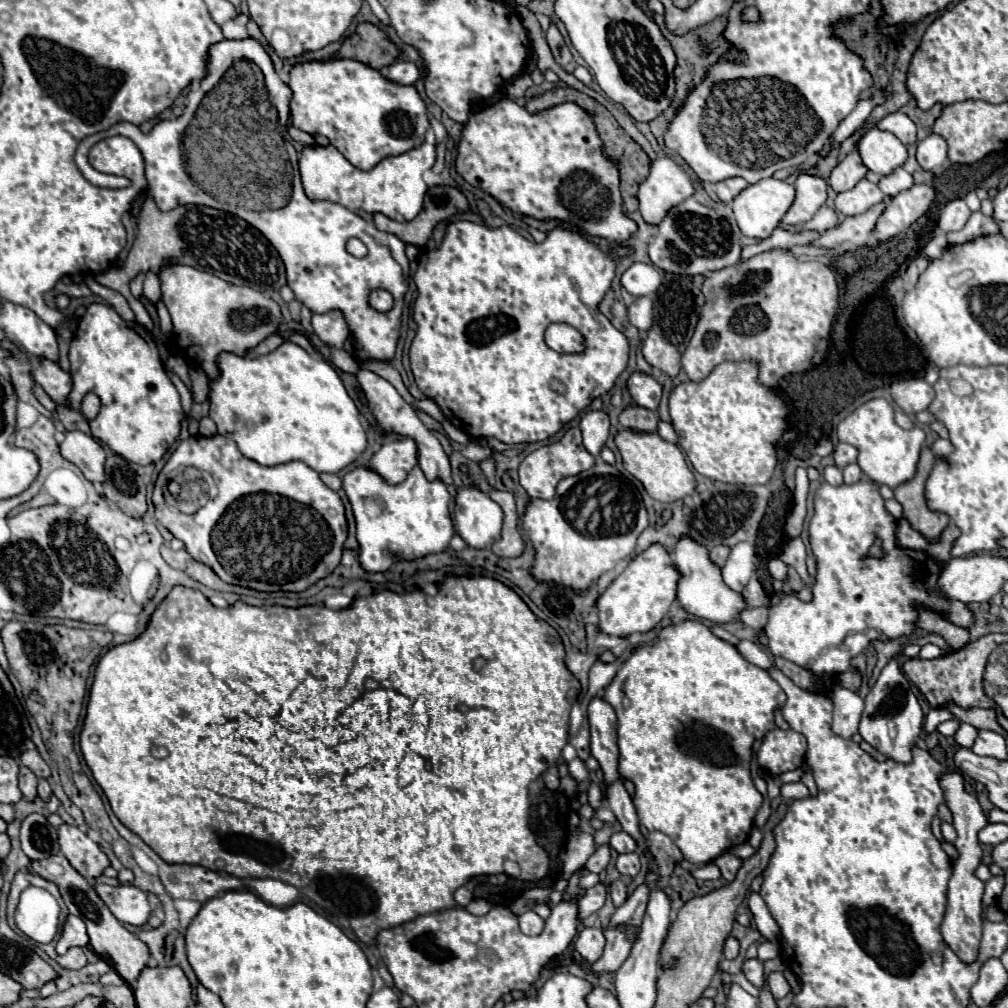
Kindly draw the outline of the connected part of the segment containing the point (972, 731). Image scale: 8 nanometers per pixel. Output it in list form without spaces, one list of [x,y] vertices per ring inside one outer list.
[[[960,724],[960,728],[958,728],[958,732],[956,732],[954,738],[956,738],[956,742],[958,742],[960,746],[970,748],[970,746],[974,744],[976,736],[978,736],[978,730],[976,730],[974,726],[970,726],[970,724]]]

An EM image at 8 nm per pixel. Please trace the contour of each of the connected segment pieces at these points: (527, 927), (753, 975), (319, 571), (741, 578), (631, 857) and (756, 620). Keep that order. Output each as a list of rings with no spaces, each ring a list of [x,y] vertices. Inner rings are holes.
[[[534,910],[524,912],[522,916],[518,916],[518,920],[520,920],[520,928],[522,928],[522,932],[528,934],[528,936],[540,934],[542,928],[544,928],[544,920],[542,920]]]
[[[748,958],[742,966],[742,972],[748,982],[752,982],[756,988],[764,986],[764,964],[758,958]]]
[[[190,436],[182,440],[168,462],[164,464],[156,488],[152,494],[154,516],[156,520],[168,528],[174,538],[184,542],[188,554],[196,560],[212,568],[220,580],[228,584],[238,584],[244,588],[252,588],[258,592],[304,592],[318,580],[332,574],[332,570],[340,564],[340,556],[344,550],[344,540],[348,534],[344,504],[340,496],[330,490],[318,476],[316,470],[306,466],[304,462],[286,462],[278,466],[262,466],[250,458],[246,458],[238,446],[220,436]],[[192,466],[203,472],[204,480],[209,483],[209,500],[192,516],[182,514],[180,510],[168,506],[164,502],[164,489],[167,476],[177,474],[178,468]]]
[[[740,542],[730,548],[730,556],[722,568],[722,578],[726,586],[730,586],[736,592],[742,592],[742,588],[748,584],[756,570],[756,550],[752,542]]]
[[[636,852],[632,854],[620,854],[618,860],[616,860],[616,868],[620,874],[626,874],[626,876],[636,876],[642,868],[642,862],[640,862],[640,856]]]
[[[746,608],[740,614],[740,620],[754,630],[764,630],[764,626],[768,622],[768,610],[766,608]]]

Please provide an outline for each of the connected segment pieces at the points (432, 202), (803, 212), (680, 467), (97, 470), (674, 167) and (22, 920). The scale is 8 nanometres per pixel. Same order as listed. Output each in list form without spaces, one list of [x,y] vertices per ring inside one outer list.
[[[434,186],[434,188],[428,188],[428,192],[424,196],[424,208],[420,210],[420,214],[414,220],[394,222],[388,216],[374,214],[374,224],[382,232],[390,232],[390,234],[398,236],[402,242],[422,248],[428,242],[428,238],[432,236],[432,230],[436,228],[438,222],[448,220],[450,216],[468,212],[468,210],[470,210],[470,204],[458,188]]]
[[[800,174],[794,188],[796,188],[796,200],[782,218],[782,222],[790,226],[808,222],[818,212],[818,208],[824,206],[828,184],[818,176]]]
[[[620,430],[616,436],[616,446],[622,454],[624,468],[644,484],[646,492],[654,500],[676,502],[676,500],[682,500],[684,496],[690,496],[696,490],[696,478],[694,478],[692,470],[688,468],[680,448],[676,444],[662,440],[656,432],[642,434],[642,432],[634,432],[634,430]]]
[[[66,432],[66,440],[60,444],[60,452],[66,460],[76,464],[90,482],[104,482],[104,448],[98,440],[84,432]]]
[[[668,156],[652,162],[652,172],[638,188],[640,214],[648,224],[660,224],[668,214],[668,208],[684,202],[694,194],[694,186],[688,174]]]
[[[28,886],[16,908],[16,926],[32,940],[46,944],[52,942],[58,930],[60,906],[56,898],[36,886]]]

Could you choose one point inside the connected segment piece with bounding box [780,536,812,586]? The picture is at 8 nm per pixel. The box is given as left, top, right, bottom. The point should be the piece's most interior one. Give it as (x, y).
(794, 553)

